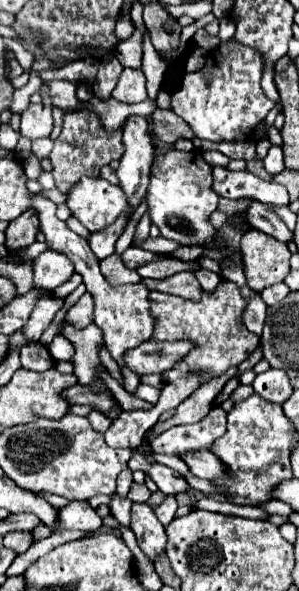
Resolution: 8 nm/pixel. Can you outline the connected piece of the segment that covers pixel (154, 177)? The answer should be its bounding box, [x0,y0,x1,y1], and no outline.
[146,149,222,245]

